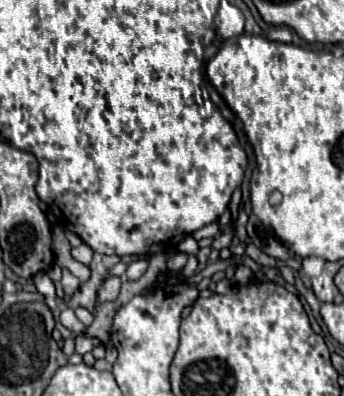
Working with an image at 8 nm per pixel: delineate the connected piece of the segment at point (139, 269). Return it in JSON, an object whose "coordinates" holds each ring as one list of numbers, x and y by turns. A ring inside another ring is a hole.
{"coordinates":[[141,258,141,260,133,260,133,262,129,262,129,266,127,266,127,278,129,278,129,280,137,280,139,276,145,274,147,266,149,266,149,260,147,260,147,258]]}

